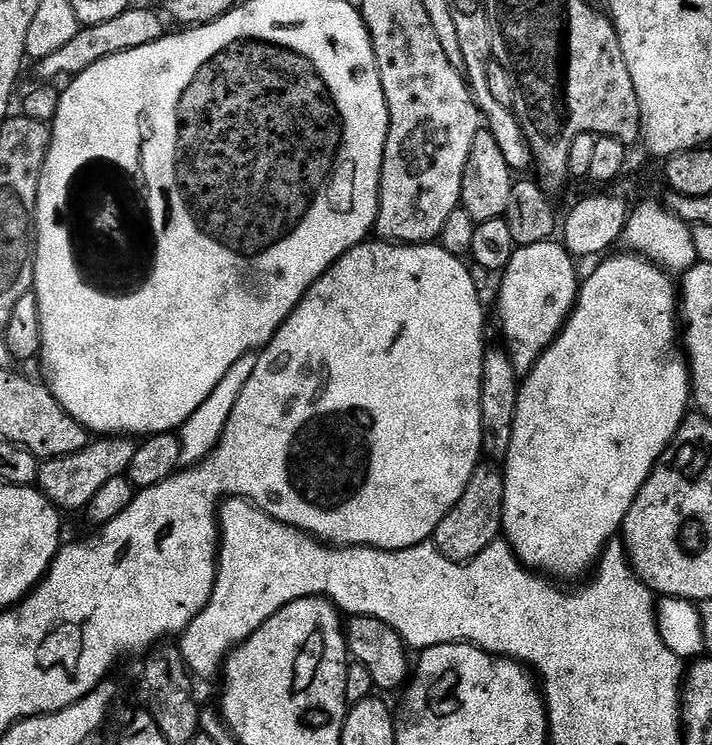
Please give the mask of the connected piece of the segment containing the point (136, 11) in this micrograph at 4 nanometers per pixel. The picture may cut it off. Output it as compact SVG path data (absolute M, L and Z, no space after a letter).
M130 6L110 22L101 22L100 25L89 28L81 27L80 32L74 34L73 40L67 46L62 46L62 50L35 61L36 76L40 79L37 81L56 82L60 72L65 78L71 78L90 70L90 66L94 66L94 62L102 62L102 58L110 58L114 54L138 50L138 46L150 46L150 42L158 42L166 34L166 20L157 9L156 12L152 8Z

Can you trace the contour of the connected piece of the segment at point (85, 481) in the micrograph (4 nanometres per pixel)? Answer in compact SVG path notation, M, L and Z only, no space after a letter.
M106 436L93 439L85 448L69 456L56 456L40 464L40 473L36 475L36 484L46 499L61 513L87 509L88 504L110 482L110 478L125 475L130 461L136 453L137 441L127 436Z

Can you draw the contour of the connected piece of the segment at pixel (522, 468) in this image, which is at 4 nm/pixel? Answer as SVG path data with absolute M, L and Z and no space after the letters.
M627 254L628 256L612 256L609 255L609 260L601 259L596 269L588 276L588 281L585 279L580 286L580 295L576 298L576 307L572 309L572 314L568 321L564 323L564 328L556 336L555 342L546 349L542 354L542 358L538 358L538 362L530 369L523 377L520 393L518 394L518 410L514 414L514 439L510 441L510 450L508 457L502 462L502 471L504 473L504 526L502 529L503 539L508 541L508 545L515 552L517 558L527 567L531 568L537 574L543 574L549 578L555 578L557 581L565 582L564 580L572 580L568 582L576 582L581 579L583 572L591 573L594 565L599 561L600 555L604 553L604 547L613 543L612 536L621 531L624 526L626 514L630 514L630 506L634 506L634 498L638 498L638 494L642 490L642 486L650 478L650 474L656 468L656 463L664 457L664 453L669 451L672 439L676 437L676 432L680 428L680 424L684 421L684 417L690 412L690 397L692 394L692 377L686 359L686 353L682 347L681 341L678 339L678 288L674 283L673 277L658 265L652 264L645 260L642 256L635 254Z

